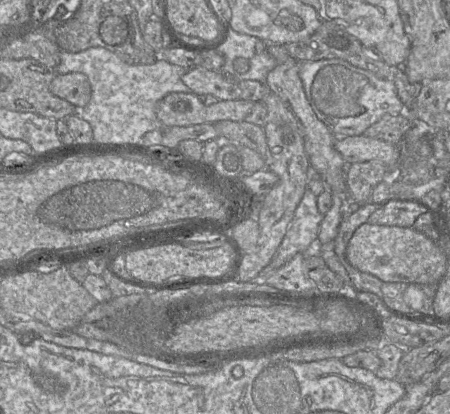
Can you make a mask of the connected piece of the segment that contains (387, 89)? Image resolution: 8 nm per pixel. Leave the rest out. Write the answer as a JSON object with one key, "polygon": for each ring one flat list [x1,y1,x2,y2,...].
{"polygon":[[338,59,299,63,299,77,313,111,335,137,363,135,365,130,385,114,405,113,405,105,392,82]]}

